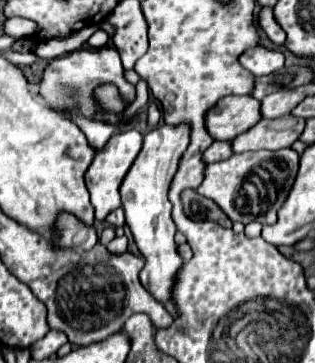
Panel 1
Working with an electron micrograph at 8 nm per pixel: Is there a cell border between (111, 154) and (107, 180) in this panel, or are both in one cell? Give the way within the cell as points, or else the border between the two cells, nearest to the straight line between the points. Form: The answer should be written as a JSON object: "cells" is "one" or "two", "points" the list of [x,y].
{"cells":"one","points":[[108,167]]}

